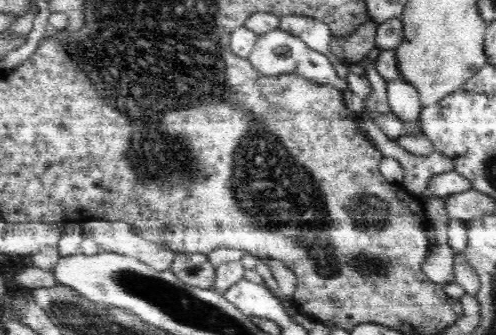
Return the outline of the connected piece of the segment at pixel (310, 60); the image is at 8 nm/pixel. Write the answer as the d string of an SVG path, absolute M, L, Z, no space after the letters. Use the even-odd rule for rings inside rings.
M279 28L260 35L248 57L248 62L265 76L277 76L278 74L297 73L313 82L325 83L331 87L343 91L347 88L347 81L341 79L329 59L325 55L311 50L300 38L295 38Z

